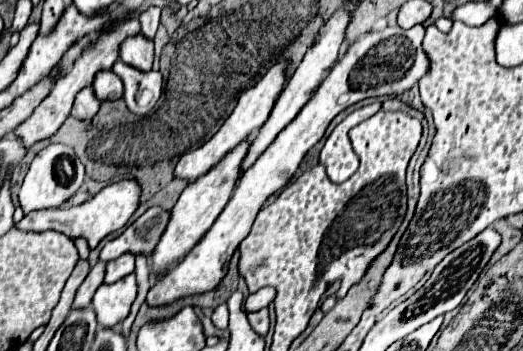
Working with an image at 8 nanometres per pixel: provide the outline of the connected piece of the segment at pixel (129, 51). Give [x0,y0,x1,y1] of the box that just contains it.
[119,32,153,70]

